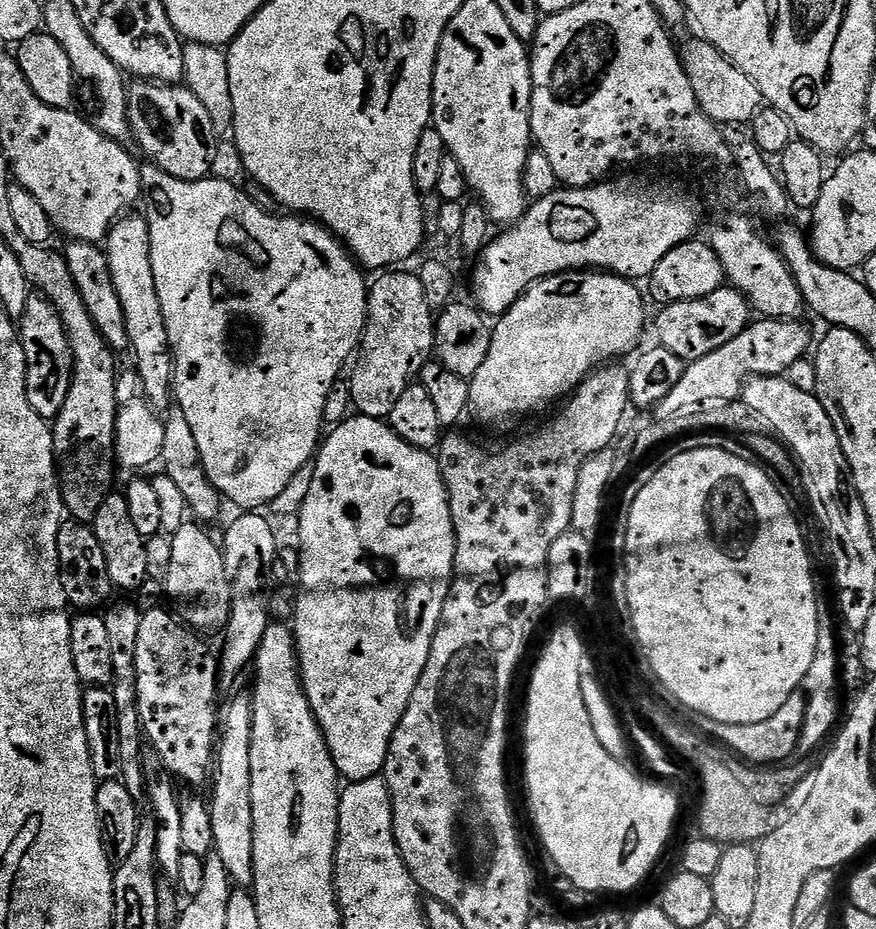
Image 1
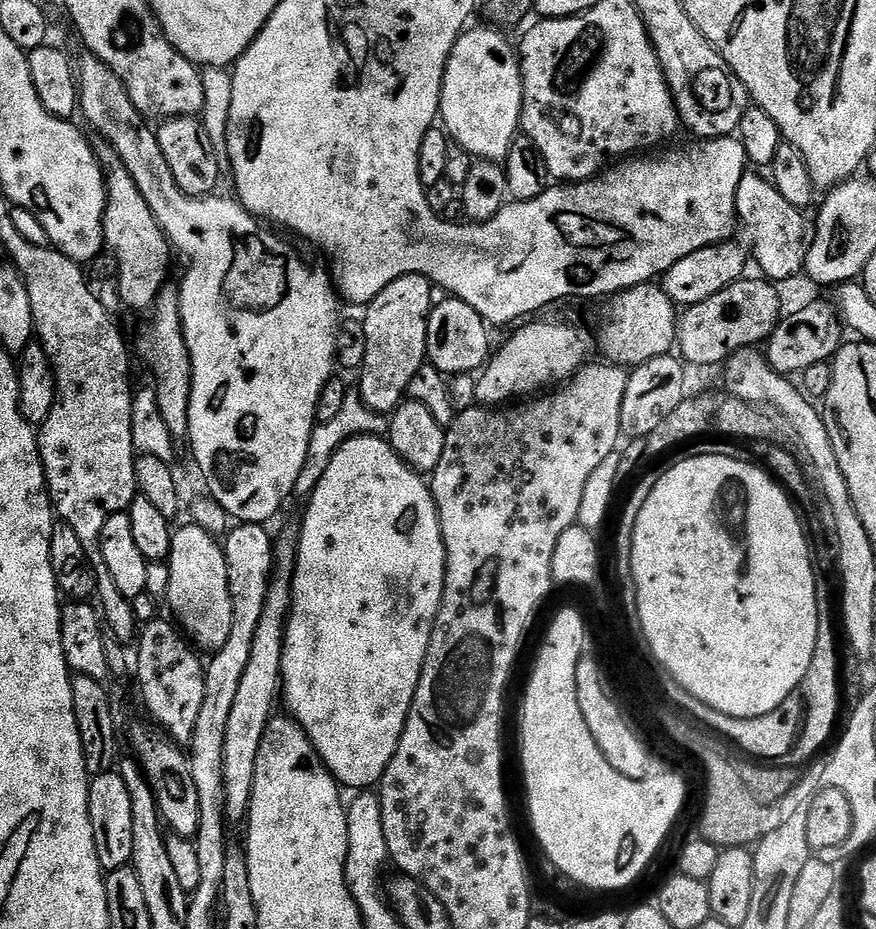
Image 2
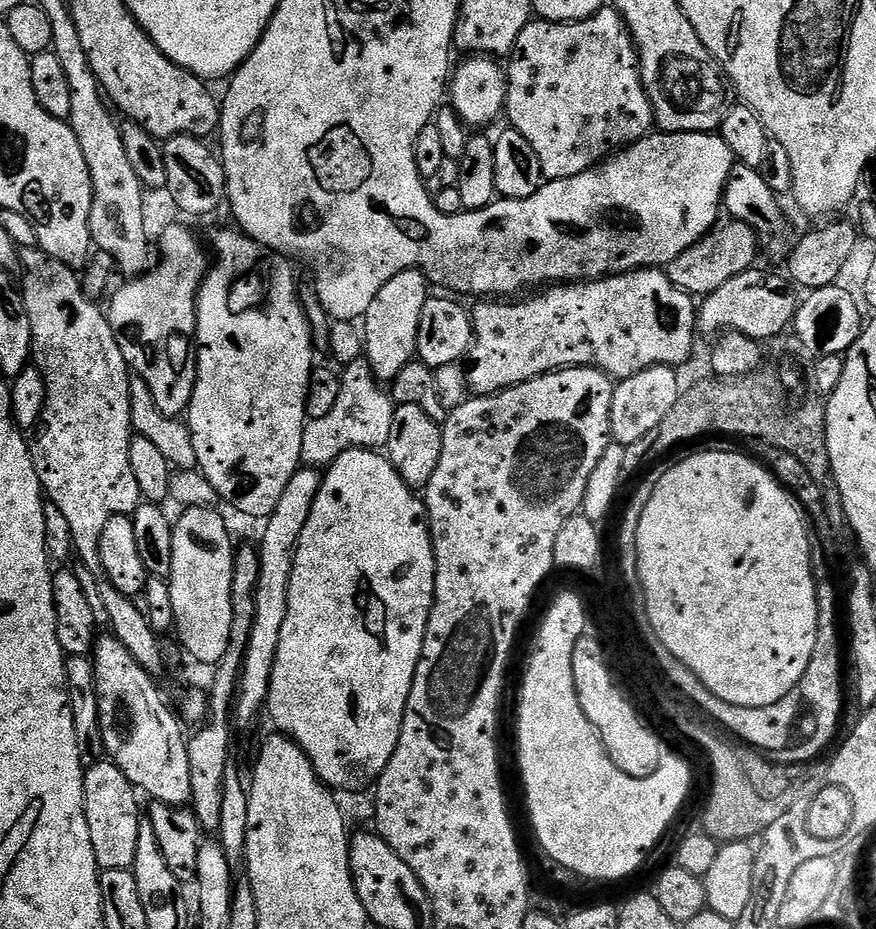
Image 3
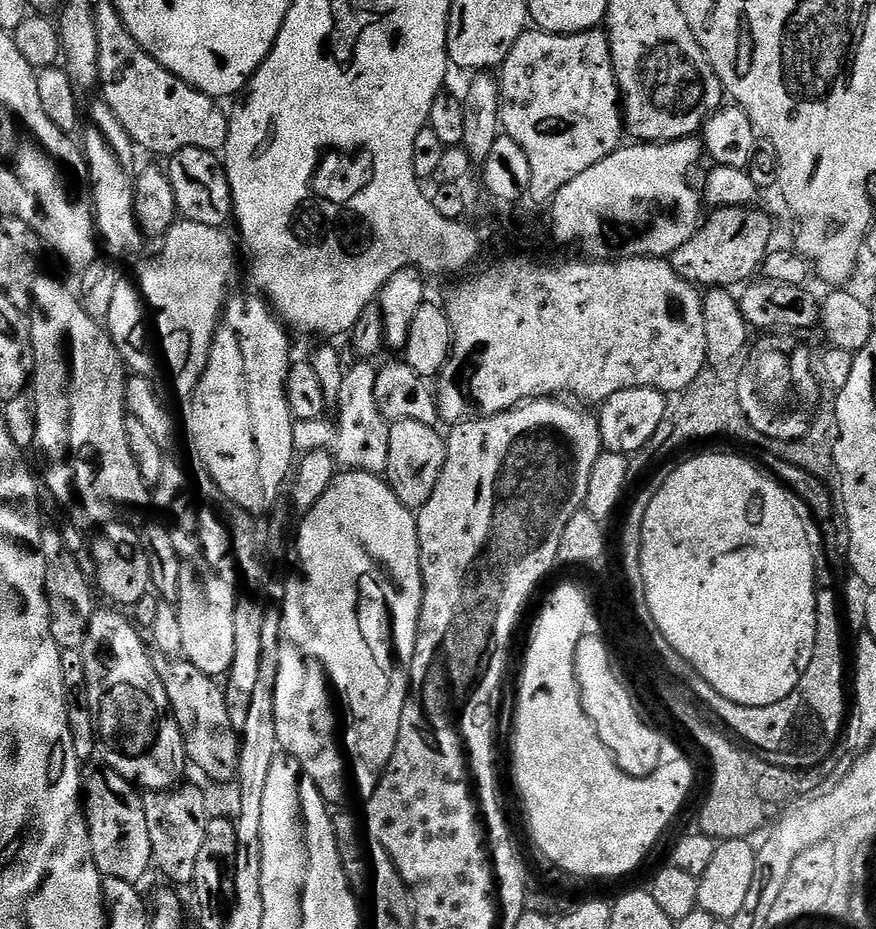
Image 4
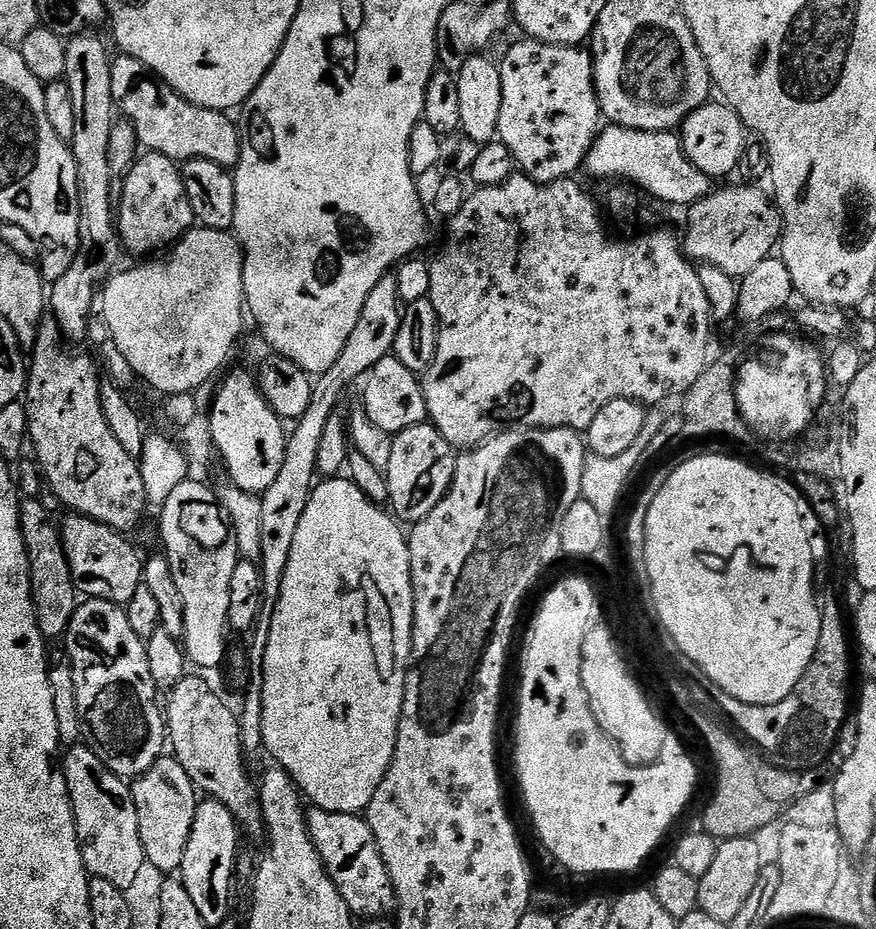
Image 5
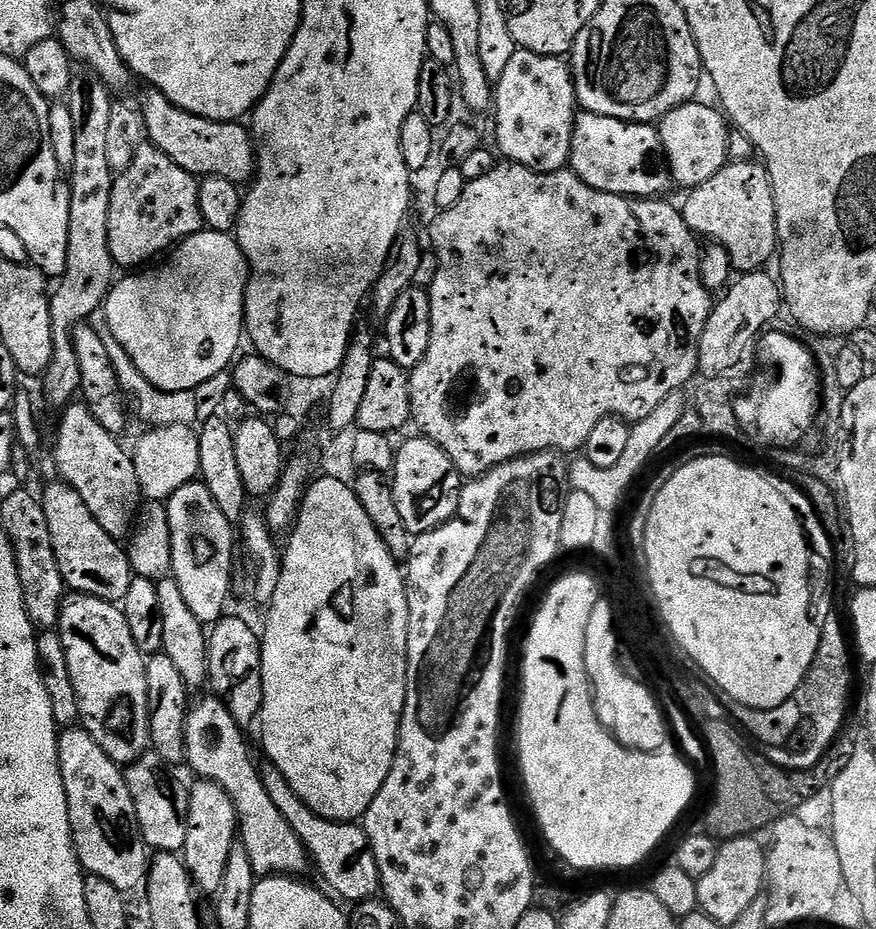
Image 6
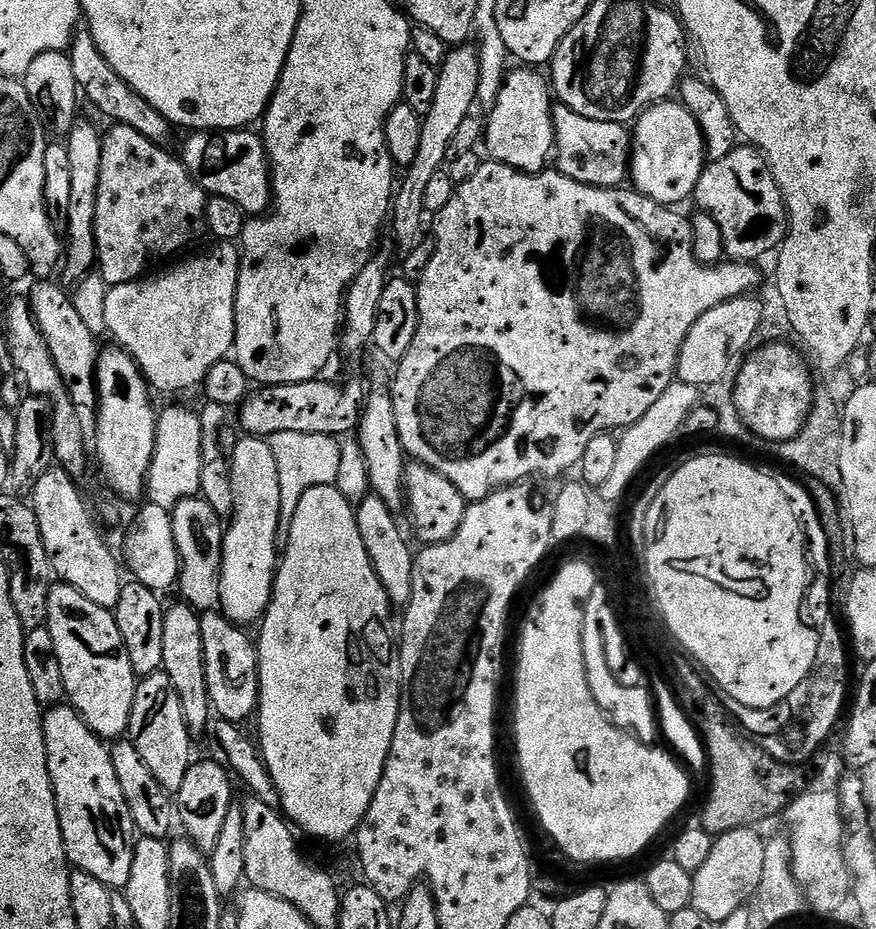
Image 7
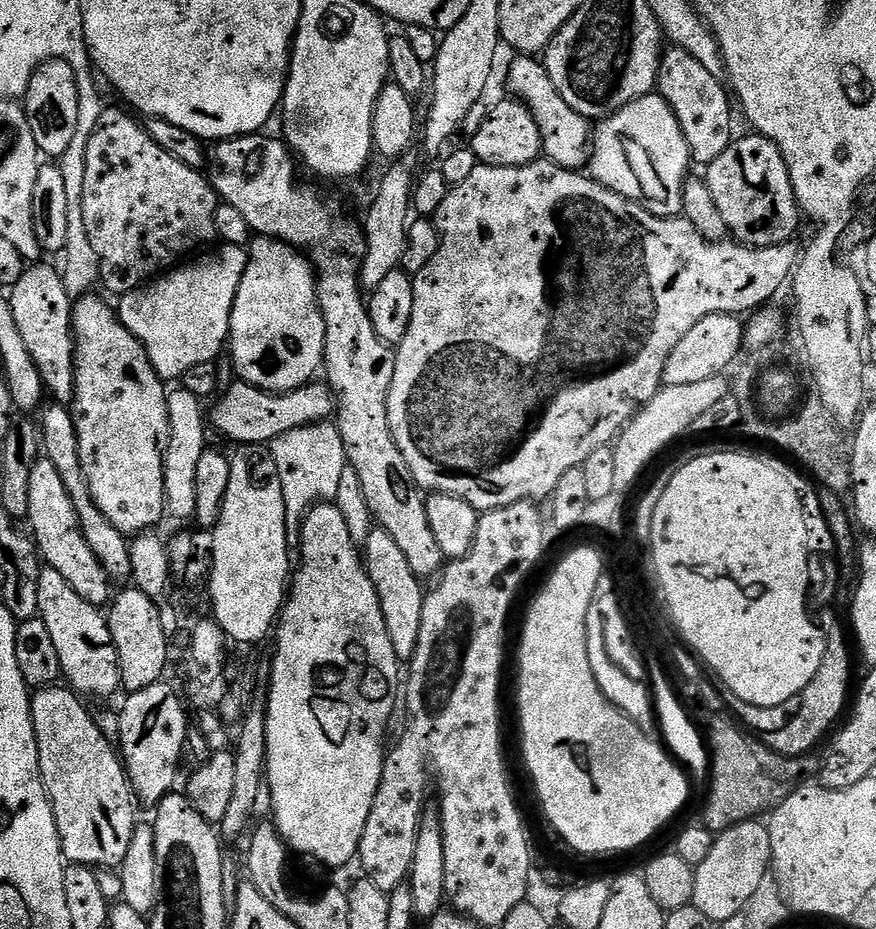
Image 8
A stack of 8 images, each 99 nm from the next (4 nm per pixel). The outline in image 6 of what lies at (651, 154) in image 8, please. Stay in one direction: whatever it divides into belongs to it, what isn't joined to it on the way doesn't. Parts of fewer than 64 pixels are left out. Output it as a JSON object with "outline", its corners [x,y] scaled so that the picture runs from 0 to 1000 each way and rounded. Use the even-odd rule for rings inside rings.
{"outline":[[[787,110],[765,118],[753,130],[753,147],[758,154],[758,167],[768,195],[777,198],[781,205],[796,202],[801,196],[815,192],[820,183],[832,175],[831,143],[832,130],[821,115],[812,116],[800,110]]]}

